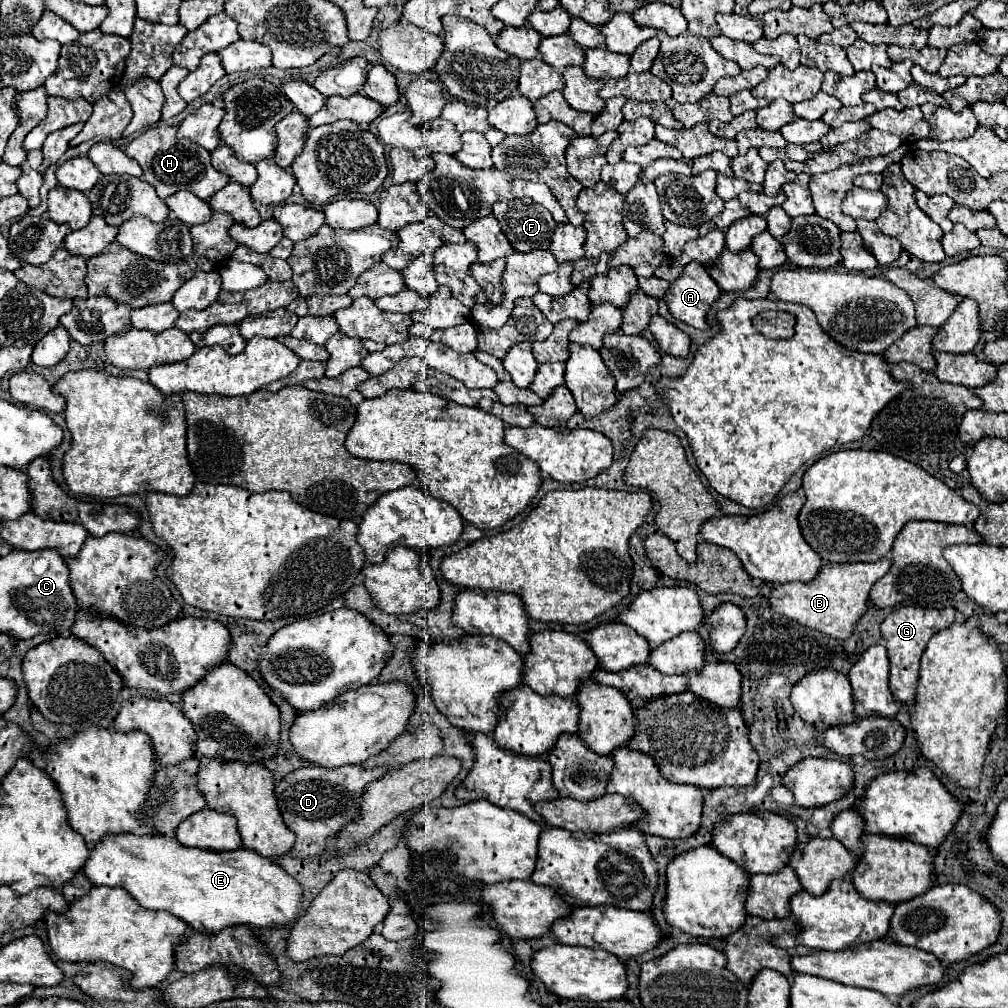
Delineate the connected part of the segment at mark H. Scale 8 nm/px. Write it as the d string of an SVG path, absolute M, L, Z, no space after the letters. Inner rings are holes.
M154 126L136 136L128 146L126 146L126 156L134 158L142 170L144 170L144 180L150 182L156 188L156 194L164 200L174 192L180 190L190 190L202 200L210 200L214 192L218 192L226 182L226 174L218 172L210 164L210 152L202 148L196 142L190 142L188 138L178 138L174 126Z

